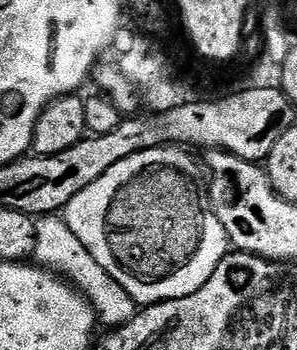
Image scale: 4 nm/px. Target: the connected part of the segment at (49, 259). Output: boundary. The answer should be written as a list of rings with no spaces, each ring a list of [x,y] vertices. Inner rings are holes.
[[[47,214],[35,219],[37,242],[33,259],[37,265],[49,268],[50,271],[62,275],[82,295],[90,301],[97,321],[113,330],[122,327],[135,316],[138,305],[126,290],[85,249],[76,234],[67,226],[65,219],[54,214]]]

